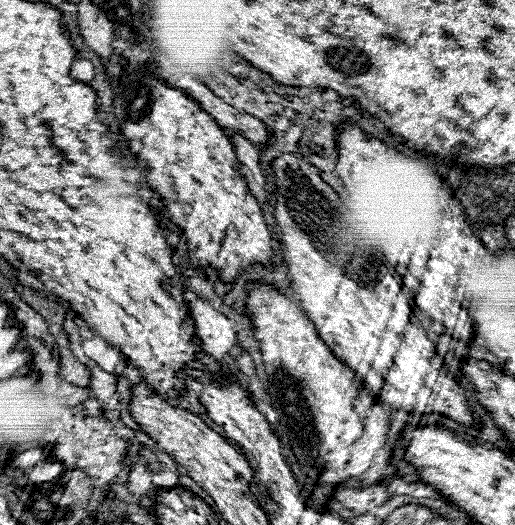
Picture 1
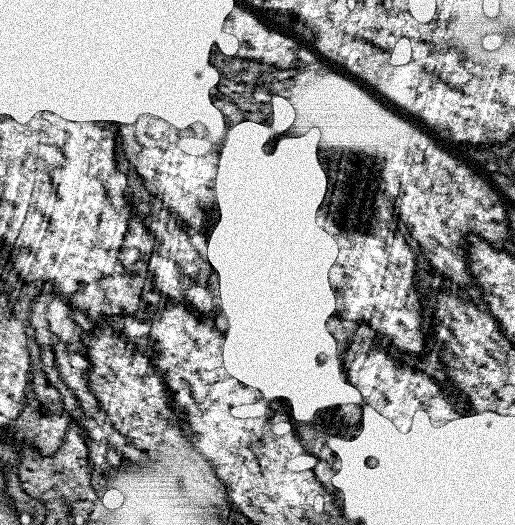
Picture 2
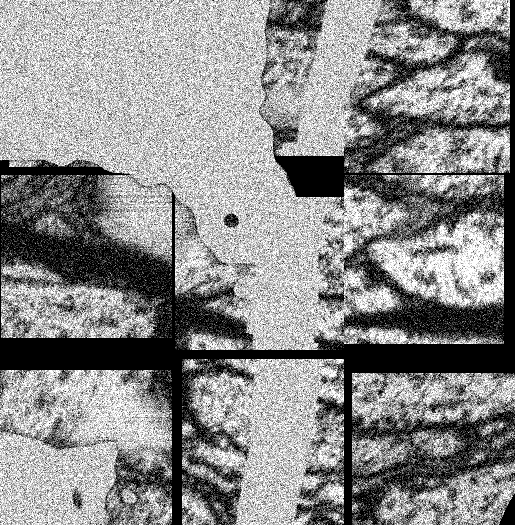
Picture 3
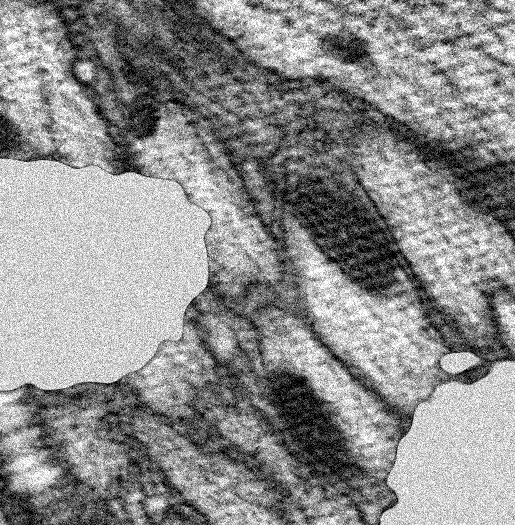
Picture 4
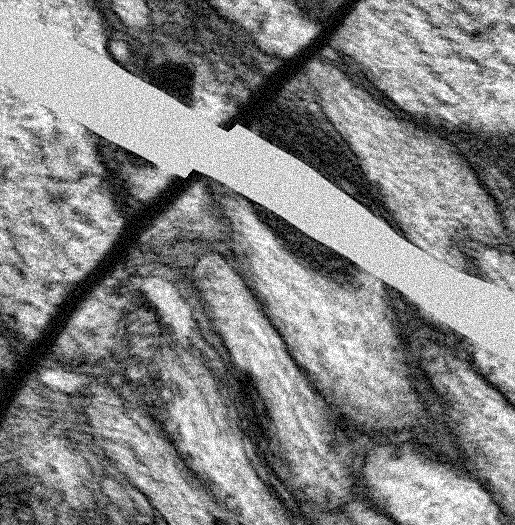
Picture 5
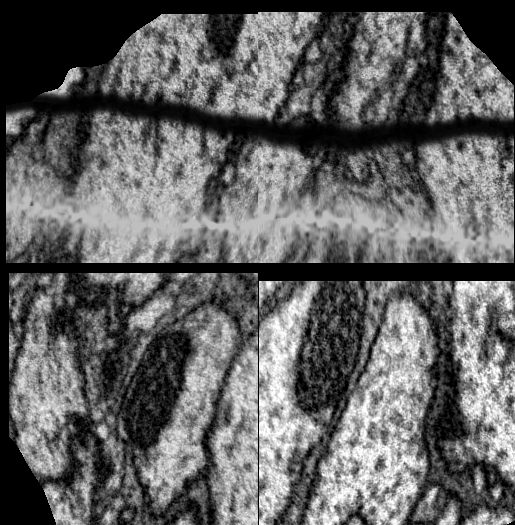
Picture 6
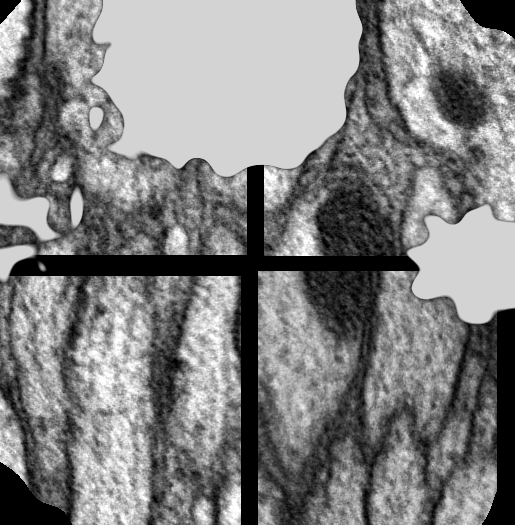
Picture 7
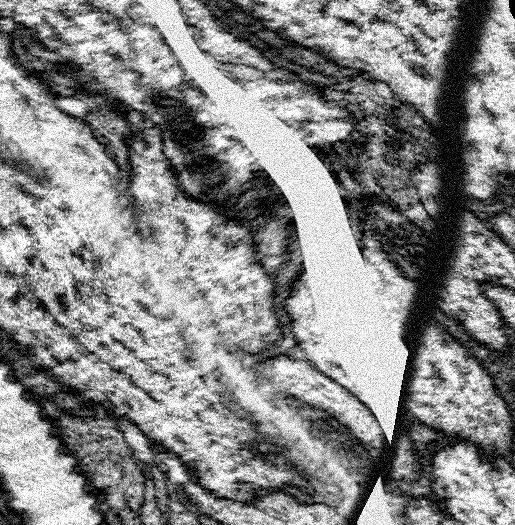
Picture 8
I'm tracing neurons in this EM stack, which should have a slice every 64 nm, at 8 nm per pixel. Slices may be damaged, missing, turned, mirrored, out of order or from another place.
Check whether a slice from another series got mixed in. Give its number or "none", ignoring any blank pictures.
none

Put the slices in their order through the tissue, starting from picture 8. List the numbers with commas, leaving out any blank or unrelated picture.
8, 6, 4, 1, 5, 7, 2, 3

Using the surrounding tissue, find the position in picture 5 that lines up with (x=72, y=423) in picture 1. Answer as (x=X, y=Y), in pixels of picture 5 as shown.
(x=44, y=441)

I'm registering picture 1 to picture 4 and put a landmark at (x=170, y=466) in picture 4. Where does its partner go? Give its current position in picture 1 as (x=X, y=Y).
(x=180, y=448)

